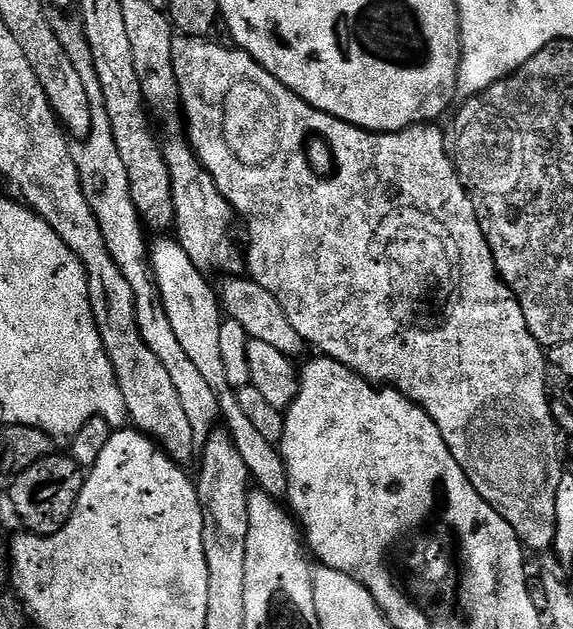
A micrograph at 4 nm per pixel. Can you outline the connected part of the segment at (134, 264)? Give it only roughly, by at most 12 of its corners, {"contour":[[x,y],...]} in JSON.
{"contour":[[56,32],[92,106],[74,151],[106,249],[134,289],[138,329],[166,365],[197,436],[218,397],[182,349],[152,276],[84,32]]}

